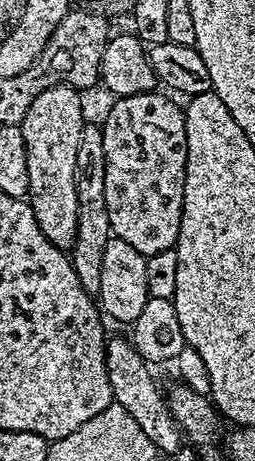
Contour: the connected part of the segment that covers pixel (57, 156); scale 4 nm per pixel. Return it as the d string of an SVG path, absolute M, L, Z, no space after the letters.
M68 85L48 87L35 101L19 124L27 145L27 202L43 229L43 237L66 253L72 252L79 225L79 201L75 198L75 153L79 150L79 133L87 116L81 112L78 88Z

